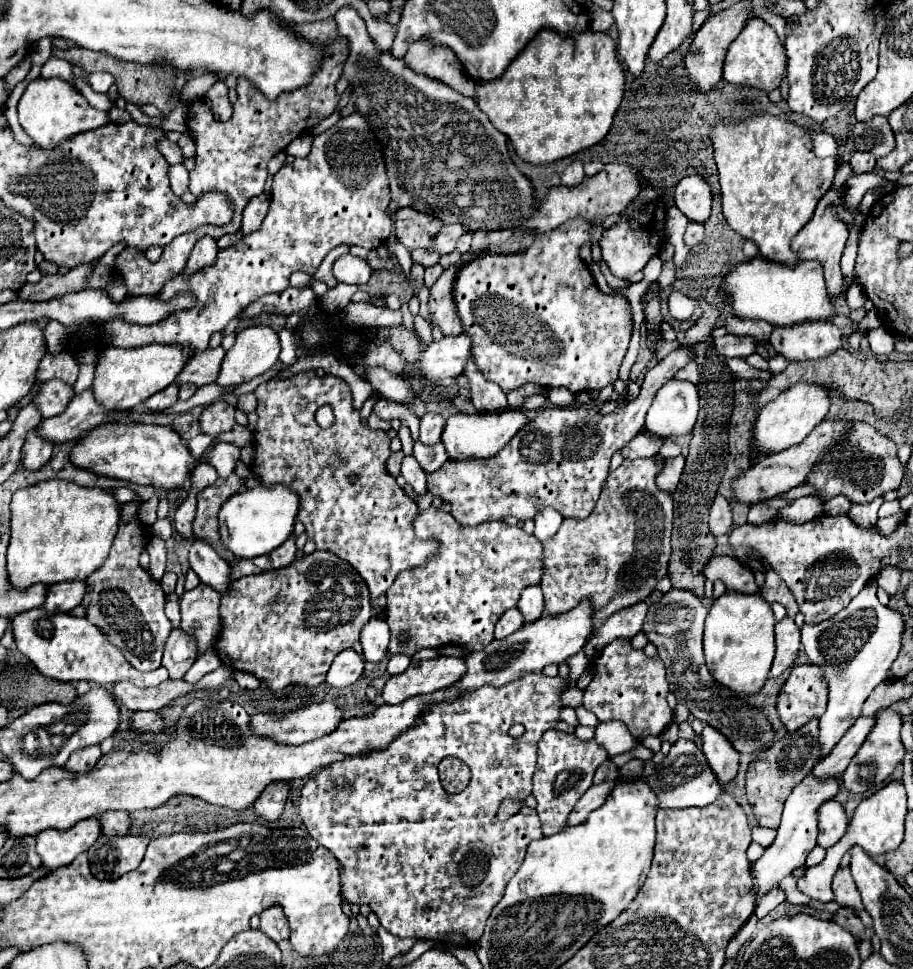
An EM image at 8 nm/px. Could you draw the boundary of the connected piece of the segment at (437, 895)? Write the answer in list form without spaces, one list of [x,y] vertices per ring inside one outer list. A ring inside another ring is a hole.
[[[531,672],[515,682],[509,682],[503,688],[495,688],[485,684],[483,688],[465,692],[463,696],[459,696],[459,700],[455,700],[455,704],[435,704],[435,708],[431,708],[431,712],[423,712],[423,720],[419,720],[419,724],[415,724],[415,728],[409,728],[407,732],[399,734],[387,748],[383,750],[375,750],[369,754],[359,754],[359,756],[349,756],[341,762],[333,762],[331,766],[321,768],[319,772],[315,772],[309,780],[305,780],[303,788],[301,788],[301,796],[299,796],[299,814],[303,824],[307,826],[309,834],[327,850],[331,850],[335,854],[335,858],[341,862],[341,896],[349,902],[349,904],[369,904],[371,910],[377,914],[381,926],[399,936],[399,938],[417,938],[417,940],[437,940],[443,944],[457,944],[457,946],[473,946],[485,928],[485,922],[491,914],[491,910],[499,904],[499,900],[503,898],[505,886],[509,882],[509,878],[517,872],[517,868],[521,866],[523,858],[525,858],[525,850],[533,840],[543,838],[541,832],[541,822],[535,810],[531,808],[521,808],[519,814],[515,814],[513,818],[501,822],[497,820],[497,810],[499,804],[503,802],[503,798],[511,798],[511,800],[519,800],[523,802],[529,794],[531,794],[531,778],[533,778],[533,770],[535,770],[535,762],[537,762],[537,742],[541,740],[543,732],[557,728],[557,724],[561,722],[559,712],[563,710],[561,704],[561,692],[567,688],[567,682],[561,676],[549,678],[543,672]],[[513,724],[521,724],[525,728],[525,734],[519,738],[509,736],[509,728]],[[447,758],[461,758],[469,768],[471,768],[471,782],[469,786],[451,796],[441,788],[441,782],[437,780],[437,764]]]

